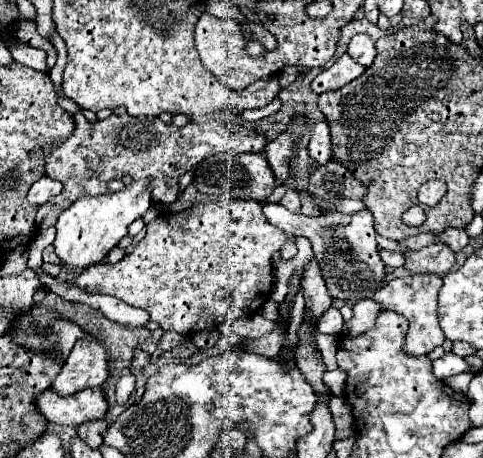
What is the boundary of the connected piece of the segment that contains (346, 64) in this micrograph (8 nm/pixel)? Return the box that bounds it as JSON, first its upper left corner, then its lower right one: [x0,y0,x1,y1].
[311,53,365,93]

